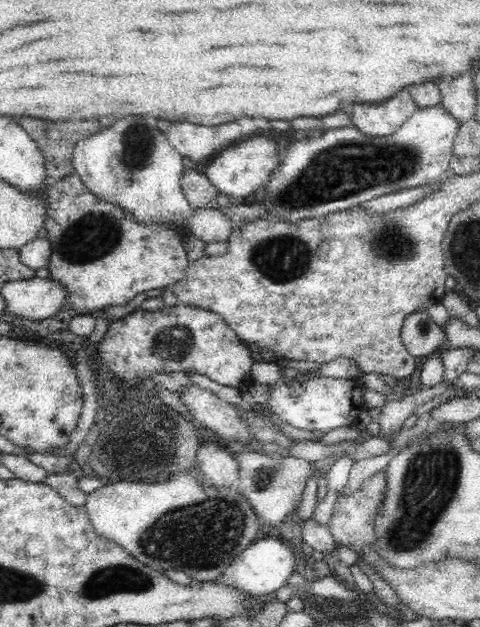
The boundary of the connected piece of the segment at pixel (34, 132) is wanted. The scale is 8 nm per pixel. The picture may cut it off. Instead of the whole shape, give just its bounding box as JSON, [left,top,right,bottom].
[17,118,99,182]

